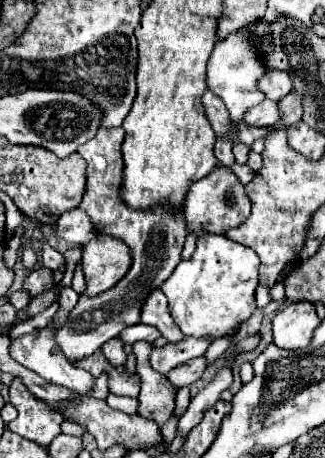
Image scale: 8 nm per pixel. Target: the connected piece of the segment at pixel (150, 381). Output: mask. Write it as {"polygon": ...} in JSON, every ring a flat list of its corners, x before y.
{"polygon":[[135,341,133,353,137,357,137,373,141,377,141,393,139,393,139,415,145,419,155,419,159,427,171,417,175,407,175,387,151,369,149,355,153,345,147,341]]}

